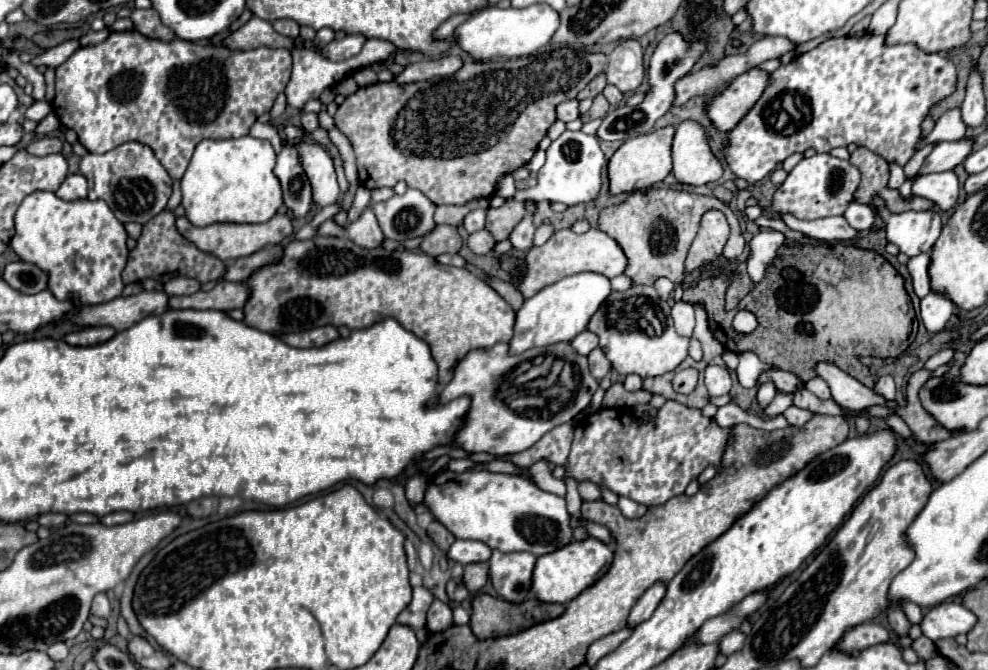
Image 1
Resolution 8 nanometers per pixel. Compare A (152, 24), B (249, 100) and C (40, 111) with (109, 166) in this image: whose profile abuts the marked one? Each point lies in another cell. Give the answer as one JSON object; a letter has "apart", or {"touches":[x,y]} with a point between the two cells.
{"A":"apart","B":{"touches":[141,143]},"C":"apart"}

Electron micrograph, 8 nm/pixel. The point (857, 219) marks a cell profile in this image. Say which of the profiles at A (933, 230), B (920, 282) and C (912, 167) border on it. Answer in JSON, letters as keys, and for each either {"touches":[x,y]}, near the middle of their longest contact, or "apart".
{"A":{"touches":[873,210]},"B":"apart","C":"apart"}

